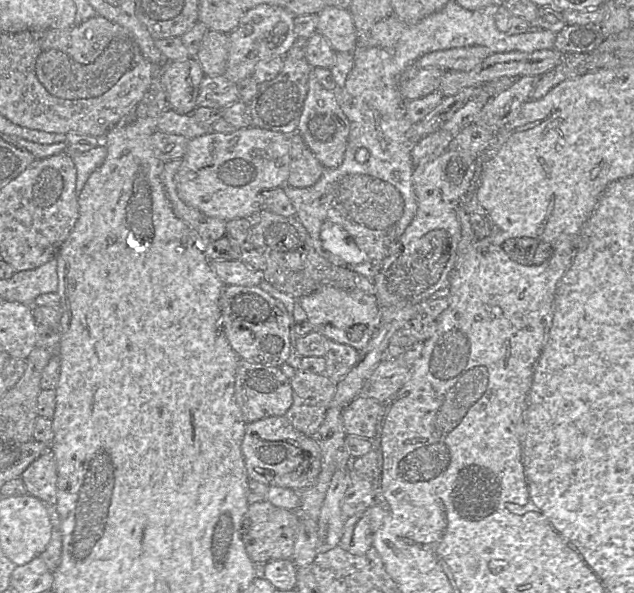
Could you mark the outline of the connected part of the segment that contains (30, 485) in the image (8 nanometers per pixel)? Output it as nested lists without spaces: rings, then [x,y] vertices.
[[[49,450],[34,460],[22,473],[27,494],[39,499],[46,506],[57,504],[57,466]]]

